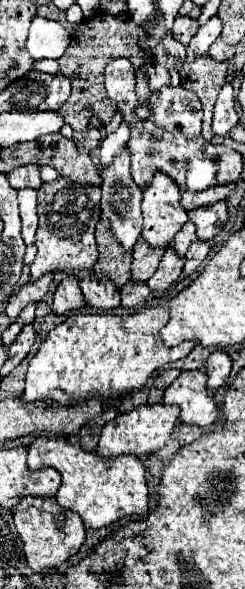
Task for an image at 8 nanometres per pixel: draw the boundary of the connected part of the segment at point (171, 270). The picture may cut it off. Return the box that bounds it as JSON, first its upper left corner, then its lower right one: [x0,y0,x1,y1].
[146,247,184,291]

